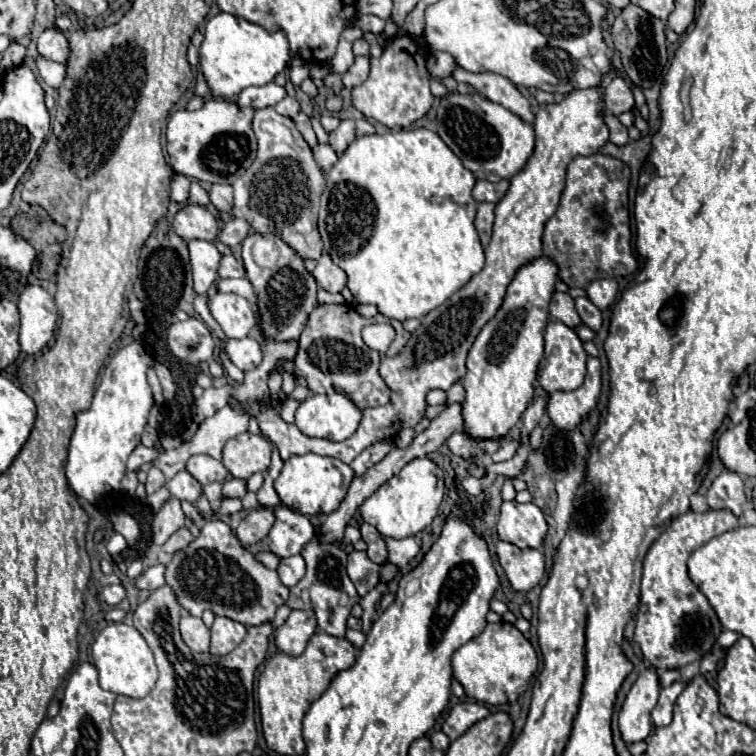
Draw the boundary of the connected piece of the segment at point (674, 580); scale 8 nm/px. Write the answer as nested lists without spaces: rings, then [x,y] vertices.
[[[731,511],[685,513],[671,521],[665,533],[653,541],[643,559],[643,579],[639,609],[635,615],[633,641],[639,645],[643,657],[653,669],[685,669],[687,665],[701,661],[705,653],[717,643],[721,635],[721,623],[707,597],[687,575],[689,555],[705,545],[709,539],[733,531],[739,527],[739,519]]]

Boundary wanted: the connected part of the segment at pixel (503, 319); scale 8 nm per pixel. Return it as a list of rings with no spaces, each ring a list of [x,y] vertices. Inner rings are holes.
[[[545,255],[519,267],[507,287],[499,311],[477,335],[467,357],[467,375],[463,379],[467,393],[463,401],[463,419],[465,419],[465,431],[471,439],[505,437],[527,409],[533,397],[533,381],[537,377],[537,367],[543,357],[543,333],[549,319],[549,301],[555,293],[555,281],[557,281],[557,263]]]

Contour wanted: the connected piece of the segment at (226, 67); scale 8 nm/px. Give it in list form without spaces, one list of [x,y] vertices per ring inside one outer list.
[[[217,13],[207,21],[205,39],[199,53],[199,67],[211,89],[211,95],[221,99],[233,99],[249,85],[271,83],[273,77],[281,73],[291,59],[289,43],[283,31],[269,35],[263,27],[229,13]]]

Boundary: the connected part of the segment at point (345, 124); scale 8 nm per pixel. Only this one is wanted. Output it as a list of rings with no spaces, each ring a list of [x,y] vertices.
[[[351,119],[341,121],[339,127],[329,133],[329,145],[335,149],[337,155],[345,153],[345,149],[349,147],[349,143],[353,139],[355,139],[355,121],[351,121]]]

